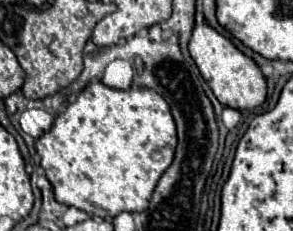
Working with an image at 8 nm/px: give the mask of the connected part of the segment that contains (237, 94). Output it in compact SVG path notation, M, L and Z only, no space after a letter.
M198 25L192 33L190 39L190 57L194 59L200 75L204 77L204 81L210 85L212 93L216 95L216 99L224 105L224 107L232 107L232 109L254 109L260 103L264 103L266 99L266 79L262 77L258 65L242 55L230 39L222 37L218 31L214 31L212 27Z

